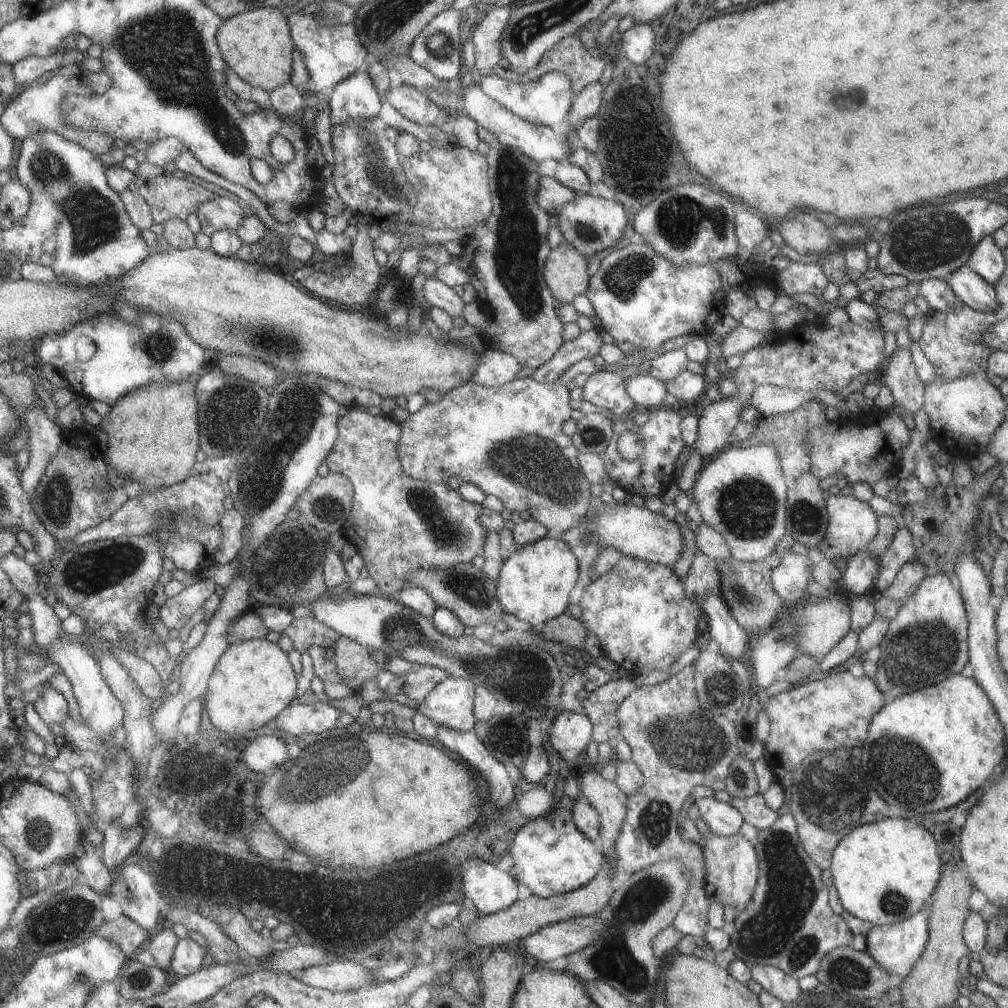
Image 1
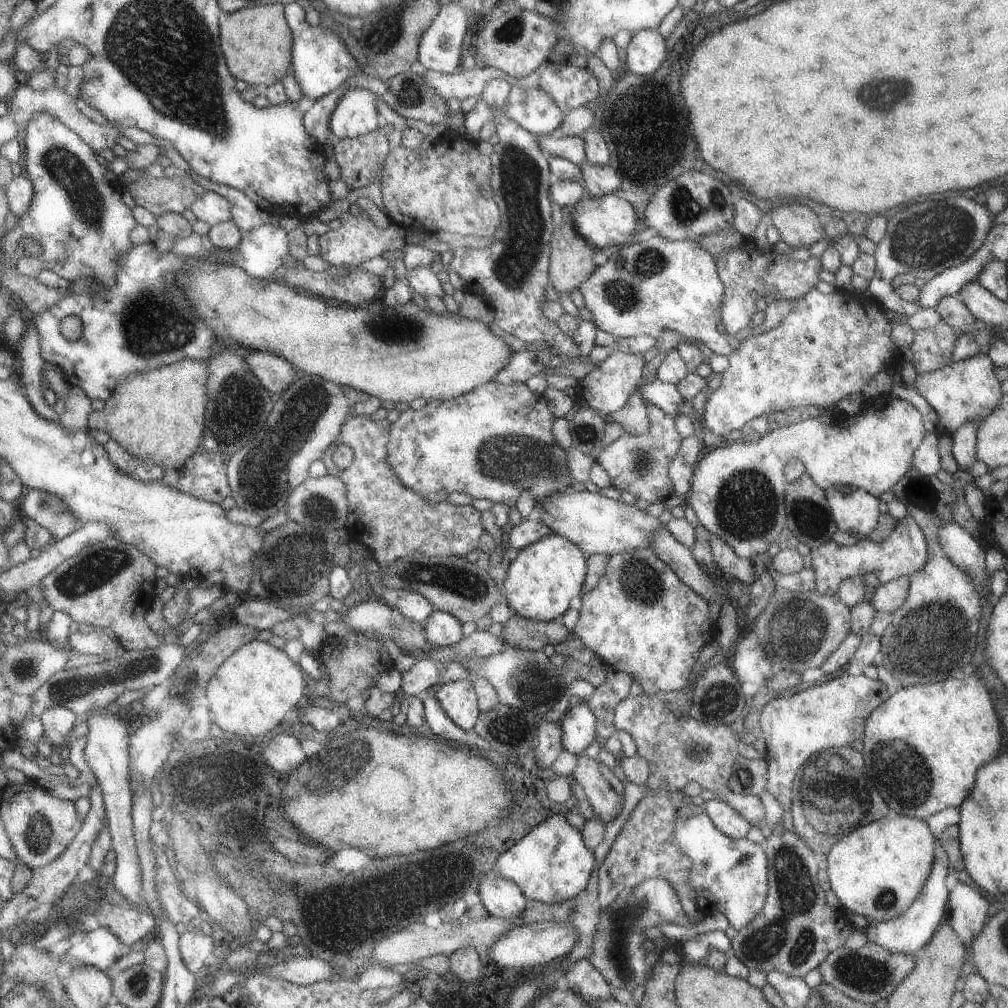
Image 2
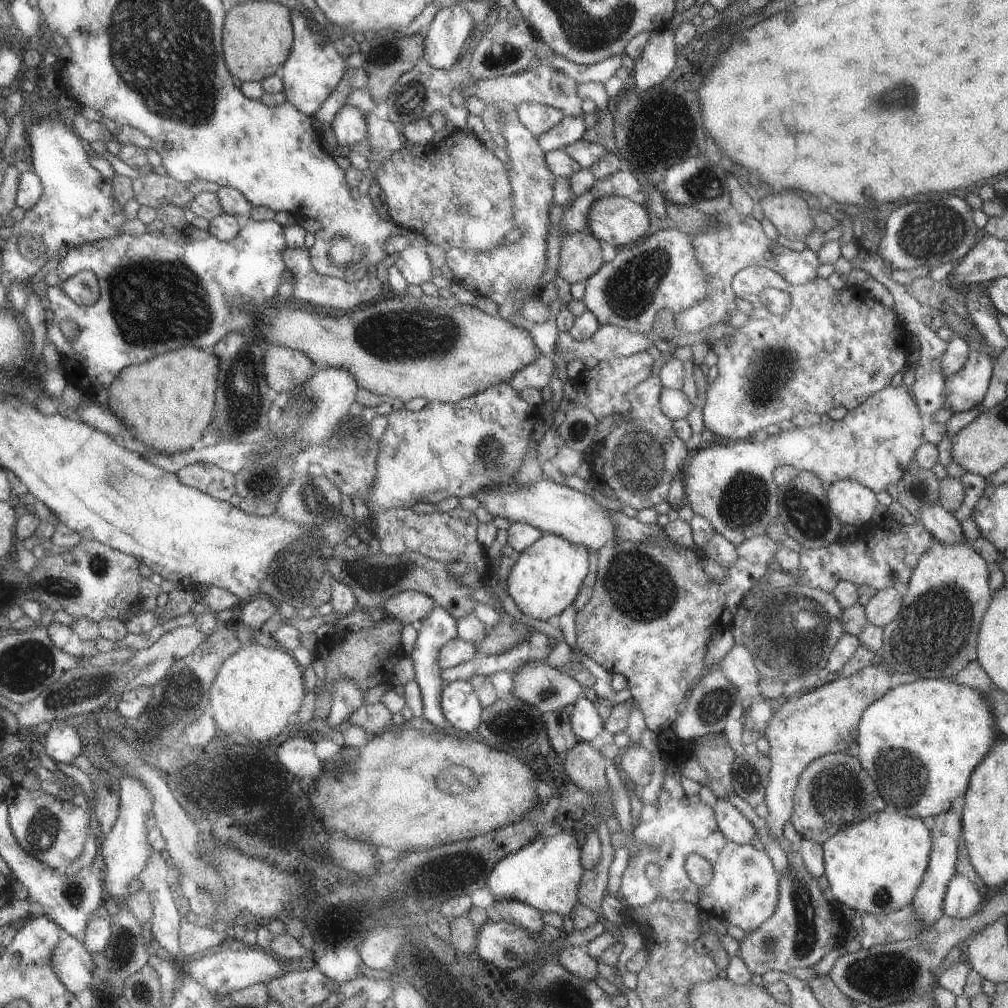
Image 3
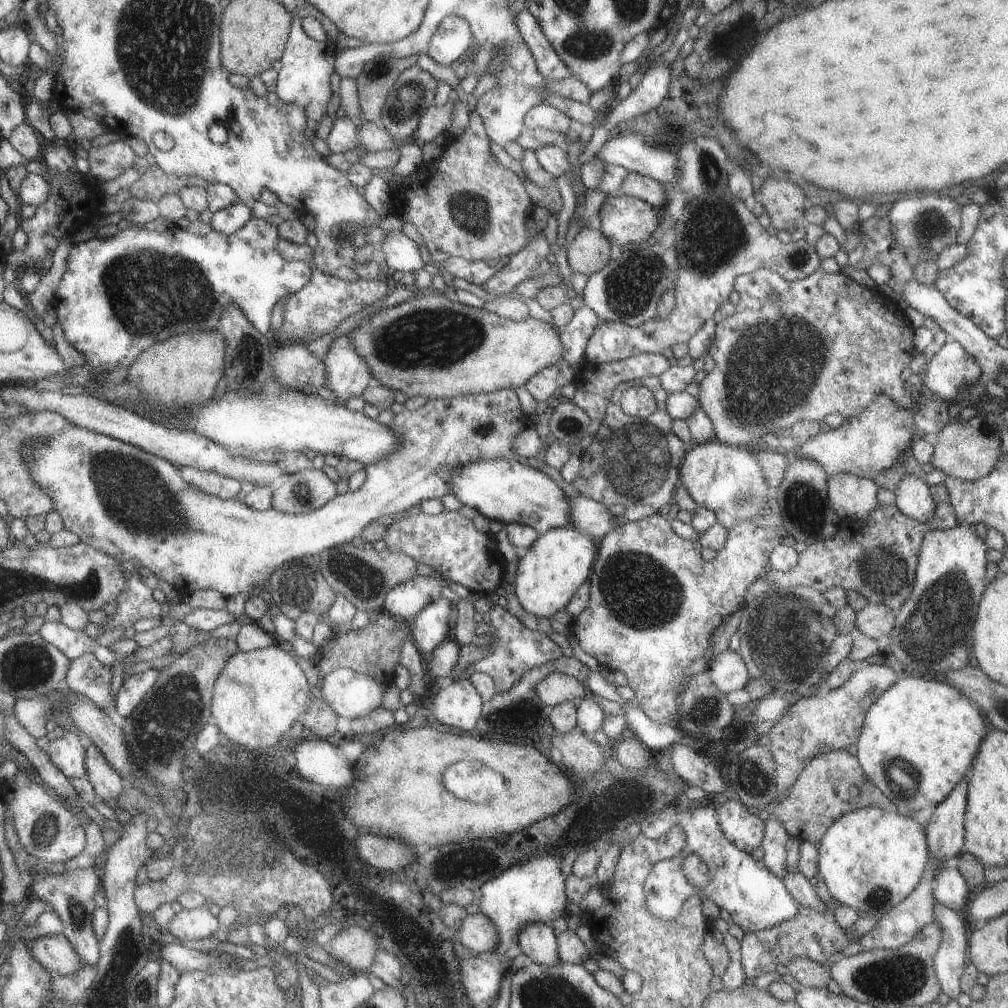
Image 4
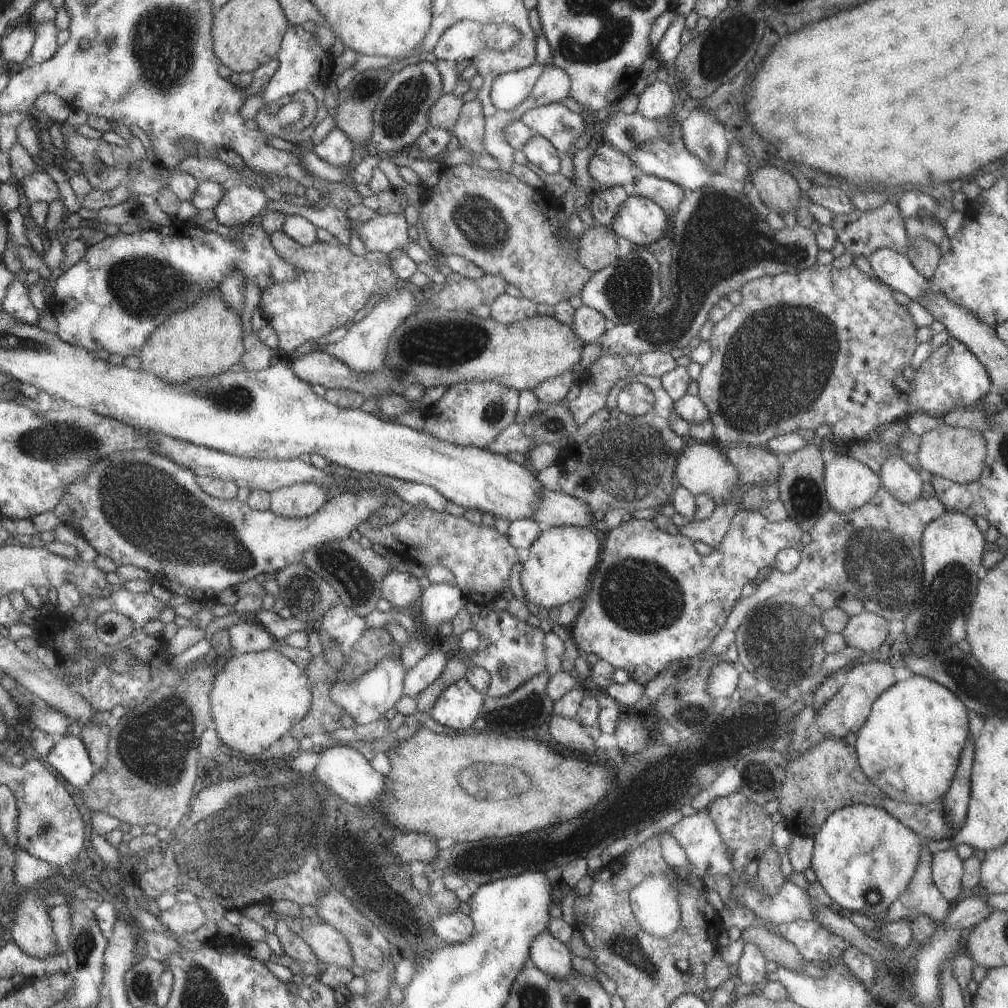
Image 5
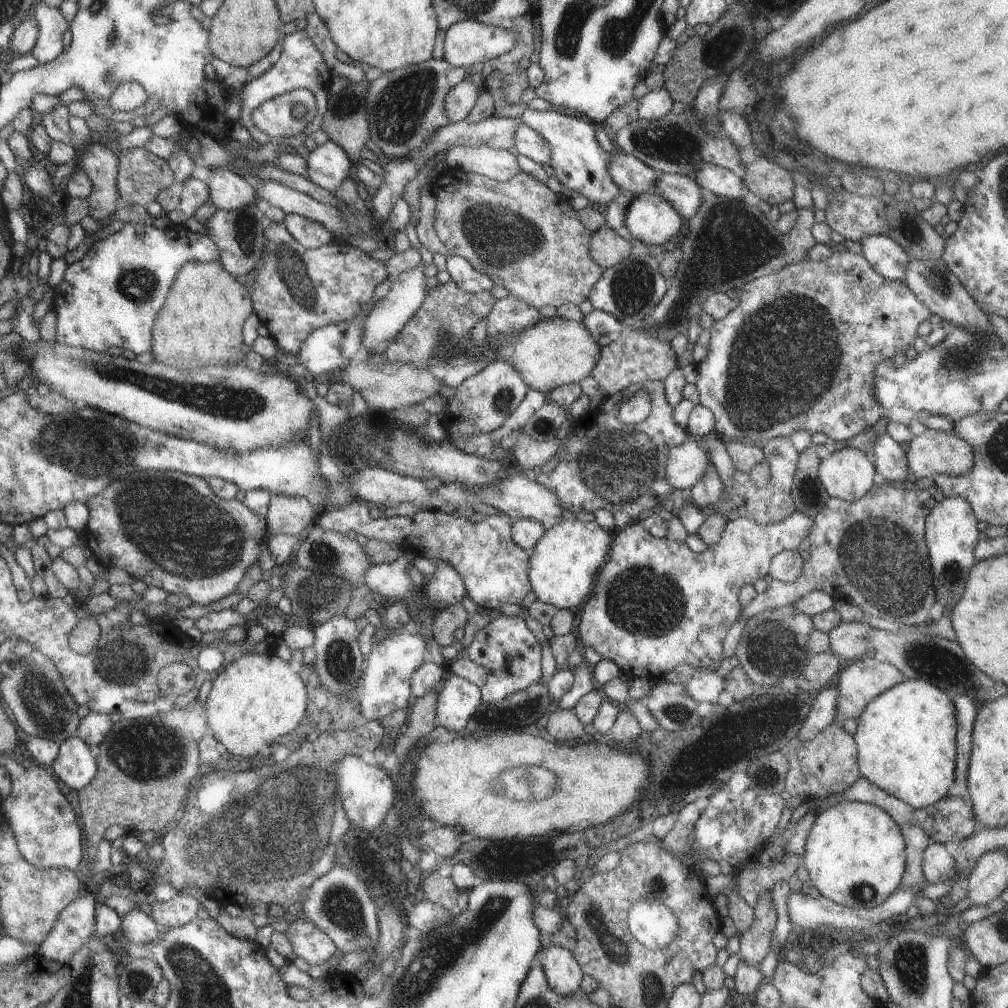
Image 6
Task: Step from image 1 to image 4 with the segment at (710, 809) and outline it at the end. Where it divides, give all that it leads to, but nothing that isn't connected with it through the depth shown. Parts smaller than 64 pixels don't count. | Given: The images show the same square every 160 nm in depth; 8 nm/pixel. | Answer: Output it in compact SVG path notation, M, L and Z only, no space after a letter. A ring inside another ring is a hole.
M738 800L712 806L718 819L722 837L740 851L750 853L762 840L764 822L756 814L749 814Z

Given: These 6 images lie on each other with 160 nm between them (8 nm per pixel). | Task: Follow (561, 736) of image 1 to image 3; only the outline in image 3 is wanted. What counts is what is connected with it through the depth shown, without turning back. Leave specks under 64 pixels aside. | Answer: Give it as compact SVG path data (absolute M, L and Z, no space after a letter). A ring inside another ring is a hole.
M582 696L572 705L569 721L576 742L591 741L602 732L603 721L594 704Z

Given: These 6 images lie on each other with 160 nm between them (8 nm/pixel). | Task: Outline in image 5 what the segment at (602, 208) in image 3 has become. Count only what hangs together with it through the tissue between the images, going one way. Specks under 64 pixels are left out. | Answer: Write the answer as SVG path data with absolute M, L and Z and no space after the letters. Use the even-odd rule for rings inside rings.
M629 194L612 215L608 227L616 235L627 239L632 247L647 248L663 238L664 211L650 199Z

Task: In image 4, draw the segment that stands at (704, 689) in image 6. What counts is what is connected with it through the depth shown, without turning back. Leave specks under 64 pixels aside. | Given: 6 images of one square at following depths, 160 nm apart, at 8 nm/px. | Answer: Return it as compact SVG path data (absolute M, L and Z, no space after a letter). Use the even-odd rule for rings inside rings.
M729 649L713 656L705 672L711 684L723 695L745 687L745 682L750 678L743 660L735 654L735 651L729 652Z

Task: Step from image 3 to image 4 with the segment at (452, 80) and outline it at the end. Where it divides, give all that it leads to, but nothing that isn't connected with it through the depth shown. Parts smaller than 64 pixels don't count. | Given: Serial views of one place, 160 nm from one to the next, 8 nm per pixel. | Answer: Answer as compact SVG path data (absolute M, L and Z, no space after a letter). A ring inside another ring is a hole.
M417 65L405 70L400 75L400 79L397 80L396 88L387 98L381 118L375 124L385 126L389 130L389 134L393 136L393 140L397 142L404 143L414 139L421 118L425 115L425 112L429 111L429 108L433 107L433 100L435 100L435 92L439 88L439 82L431 72L425 72Z

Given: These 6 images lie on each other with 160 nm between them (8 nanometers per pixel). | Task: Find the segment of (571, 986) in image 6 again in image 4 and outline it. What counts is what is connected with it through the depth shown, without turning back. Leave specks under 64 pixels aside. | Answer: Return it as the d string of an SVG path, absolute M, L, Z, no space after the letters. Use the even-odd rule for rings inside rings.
M529 923L520 929L516 944L532 963L551 965L559 961L554 932L547 923Z

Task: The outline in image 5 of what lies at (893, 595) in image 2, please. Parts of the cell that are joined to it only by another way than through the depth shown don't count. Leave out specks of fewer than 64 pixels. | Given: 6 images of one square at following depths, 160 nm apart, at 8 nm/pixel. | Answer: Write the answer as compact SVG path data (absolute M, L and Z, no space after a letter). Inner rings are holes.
M862 611L849 617L839 634L846 646L874 654L889 634L887 624L882 617Z

